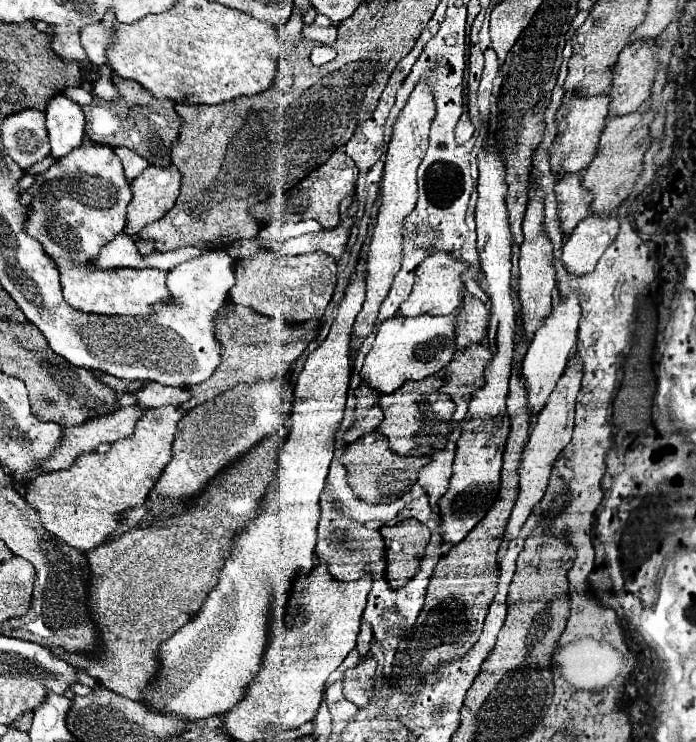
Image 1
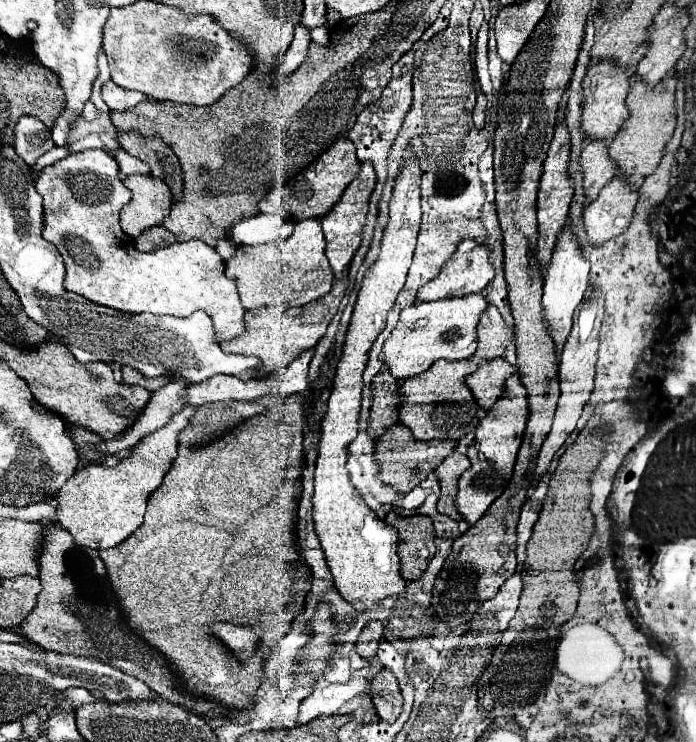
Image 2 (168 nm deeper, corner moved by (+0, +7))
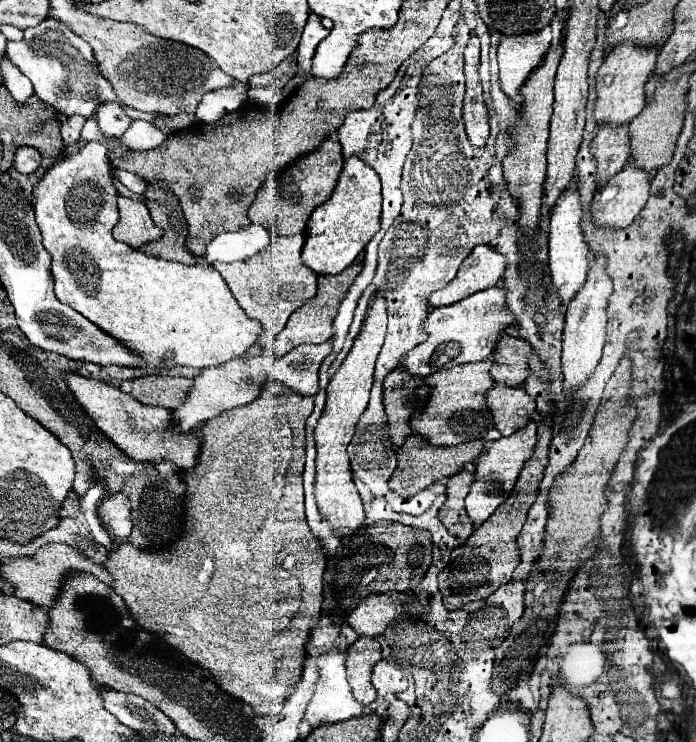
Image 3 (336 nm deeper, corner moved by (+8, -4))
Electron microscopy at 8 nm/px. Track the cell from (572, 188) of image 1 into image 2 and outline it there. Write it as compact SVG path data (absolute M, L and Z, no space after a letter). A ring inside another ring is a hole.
M593 140L585 146L581 154L581 170L583 170L583 186L587 200L595 200L599 190L617 176L617 162L611 162L607 152L607 140Z

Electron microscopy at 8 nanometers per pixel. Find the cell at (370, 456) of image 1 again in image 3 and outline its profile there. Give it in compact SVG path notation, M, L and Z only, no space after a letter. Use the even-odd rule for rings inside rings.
M409 435L405 439L403 447L397 449L397 467L395 467L395 471L393 471L393 475L389 477L387 483L389 483L391 491L401 495L401 497L417 495L419 491L423 491L431 483L455 475L463 467L463 463L477 459L481 451L483 451L481 441L461 443L457 447L435 447L435 445L427 443L427 441L423 441L419 435Z

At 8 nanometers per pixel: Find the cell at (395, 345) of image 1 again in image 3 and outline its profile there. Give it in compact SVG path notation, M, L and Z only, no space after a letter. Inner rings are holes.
M491 287L491 289L479 291L475 295L469 295L461 301L457 301L455 305L431 309L427 319L423 321L423 329L427 333L427 339L423 343L419 343L417 347L413 347L407 355L401 355L399 357L399 367L403 367L403 371L407 371L409 375L417 375L417 377L427 377L427 375L439 371L441 367L435 367L431 363L431 355L441 343L449 343L449 341L459 343L461 351L455 359L447 361L445 367L485 361L493 353L493 349L497 345L497 339L503 333L503 329L513 325L513 321L515 321L515 317L505 307L505 289L503 287Z

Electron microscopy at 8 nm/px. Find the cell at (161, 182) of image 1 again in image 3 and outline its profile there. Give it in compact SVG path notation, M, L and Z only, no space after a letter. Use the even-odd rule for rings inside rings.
M117 197L119 205L119 223L113 227L113 237L117 241L127 243L133 249L139 249L143 243L159 239L163 235L161 227L157 227L149 215L147 205L141 199L133 197Z

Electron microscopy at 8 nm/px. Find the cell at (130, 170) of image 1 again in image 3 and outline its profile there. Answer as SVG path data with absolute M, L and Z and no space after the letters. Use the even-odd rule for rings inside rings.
M115 169L113 173L115 173L115 177L117 177L129 191L133 191L133 193L137 193L137 195L143 195L143 193L145 193L147 183L145 183L139 175L129 173L129 171L125 171L125 169Z

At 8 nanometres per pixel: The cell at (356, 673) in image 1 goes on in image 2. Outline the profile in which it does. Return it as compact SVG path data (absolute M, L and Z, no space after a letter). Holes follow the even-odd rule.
M389 668L373 678L371 694L379 718L385 722L395 722L403 710L403 696L399 690L399 682Z

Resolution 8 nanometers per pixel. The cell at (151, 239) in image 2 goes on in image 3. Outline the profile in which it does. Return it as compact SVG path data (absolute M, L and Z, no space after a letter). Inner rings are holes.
M165 181L147 183L145 203L151 217L155 217L155 223L163 229L163 237L145 243L140 250L169 261L193 263L193 255L185 247L187 223L183 217L183 209L179 207L179 199L169 189L169 185Z

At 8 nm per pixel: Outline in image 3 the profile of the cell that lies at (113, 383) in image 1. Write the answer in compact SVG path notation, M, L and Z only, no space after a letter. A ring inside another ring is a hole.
M143 375L137 379L121 381L119 389L145 405L175 409L191 389L191 383L193 379L177 375Z

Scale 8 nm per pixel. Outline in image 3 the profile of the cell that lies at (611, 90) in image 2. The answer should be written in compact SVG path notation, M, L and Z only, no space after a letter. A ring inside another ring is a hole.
M623 43L607 55L603 61L603 67L597 71L597 99L595 99L595 109L593 117L597 125L629 125L631 119L635 119L643 107L645 107L645 81L651 75L657 59L657 49L643 49L639 45Z

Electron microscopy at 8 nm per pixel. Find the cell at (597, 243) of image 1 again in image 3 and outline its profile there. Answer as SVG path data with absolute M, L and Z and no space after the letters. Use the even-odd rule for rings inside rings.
M629 161L613 179L607 181L607 185L597 189L593 203L591 203L593 225L609 227L609 229L615 229L615 231L625 229L639 215L639 211L643 209L647 199L649 199L649 175L643 169L631 165L631 161Z

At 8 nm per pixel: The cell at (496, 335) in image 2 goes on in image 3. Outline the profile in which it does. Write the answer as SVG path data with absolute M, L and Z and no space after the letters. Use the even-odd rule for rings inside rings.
M511 335L499 337L499 347L495 347L491 361L491 379L503 385L523 385L523 379L529 373L527 355L531 353L531 345Z

